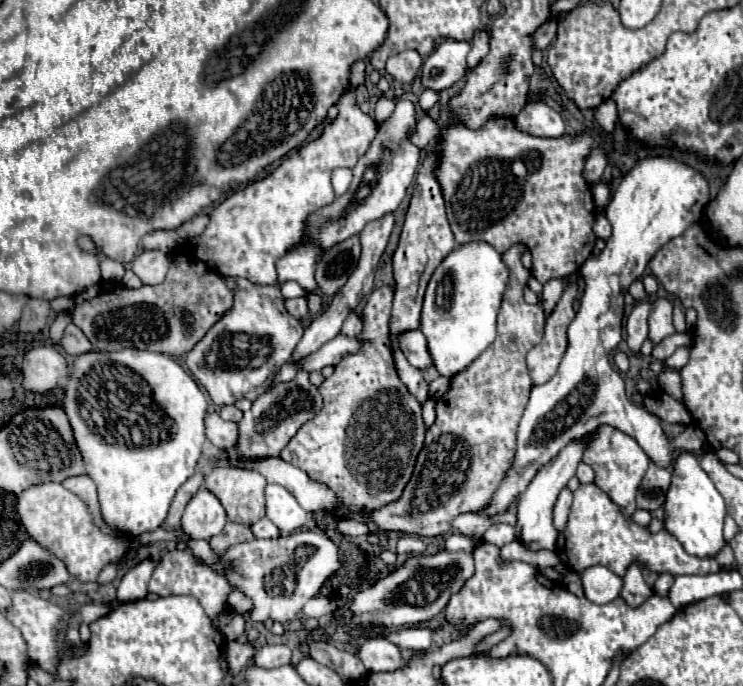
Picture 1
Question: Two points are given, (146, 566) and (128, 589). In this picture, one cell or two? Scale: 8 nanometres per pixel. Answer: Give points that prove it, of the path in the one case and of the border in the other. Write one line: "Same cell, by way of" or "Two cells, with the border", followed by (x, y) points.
Same cell, by way of (131, 577)

